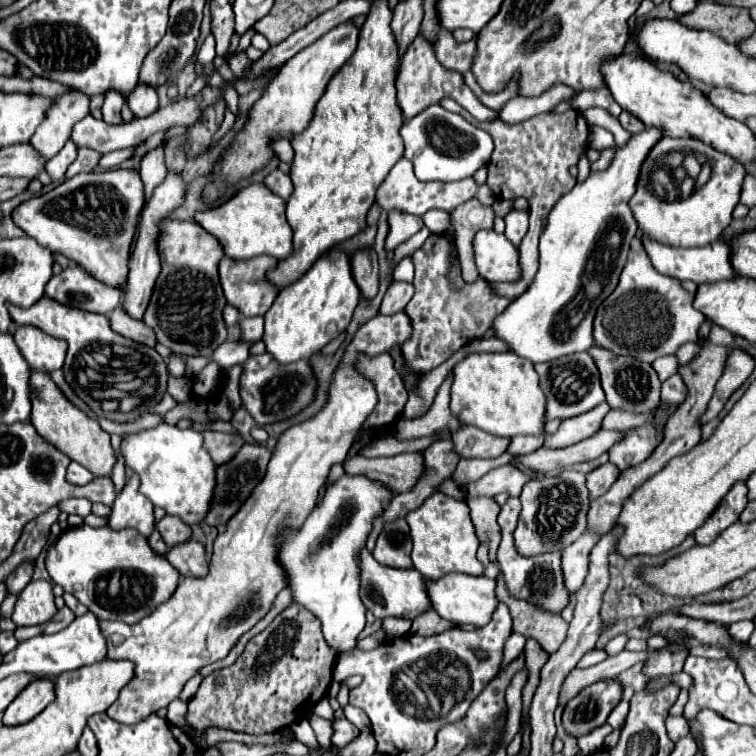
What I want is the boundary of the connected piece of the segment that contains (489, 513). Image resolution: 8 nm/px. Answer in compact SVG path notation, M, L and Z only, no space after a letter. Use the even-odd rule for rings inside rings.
M469 498L467 506L471 510L471 520L475 524L477 536L483 540L489 536L489 558L495 560L495 552L499 546L499 524L497 524L497 514L499 506L493 502L493 498Z

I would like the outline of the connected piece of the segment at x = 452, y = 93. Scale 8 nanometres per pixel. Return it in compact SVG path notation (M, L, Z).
M417 34L417 40L413 40L413 44L409 44L409 52L405 52L405 56L401 58L401 68L397 72L397 96L399 96L399 104L401 104L405 118L419 114L421 110L425 110L431 104L439 104L439 100L445 96L457 100L479 122L489 122L499 116L497 110L487 108L481 100L477 100L473 90L463 82L461 74L443 68L443 64L435 56L435 42L429 42L423 34Z

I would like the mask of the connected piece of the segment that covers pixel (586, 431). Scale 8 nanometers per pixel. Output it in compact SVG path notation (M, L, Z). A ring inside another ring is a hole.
M603 402L603 404L599 404L597 408L593 408L585 414L563 420L555 434L545 436L543 446L545 448L565 448L565 446L573 446L573 444L593 436L601 428L601 420L607 412L609 412L609 404Z

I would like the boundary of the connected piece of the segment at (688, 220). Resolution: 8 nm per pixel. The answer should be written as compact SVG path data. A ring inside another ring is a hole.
M661 138L649 152L645 164L641 164L641 178L637 180L637 192L629 200L629 208L643 236L649 236L651 240L673 246L705 246L719 240L723 230L731 224L731 214L739 202L743 176L743 164L699 140ZM685 154L695 154L709 160L711 176L699 190L695 190L687 198L681 198L679 188L685 178L681 162Z

